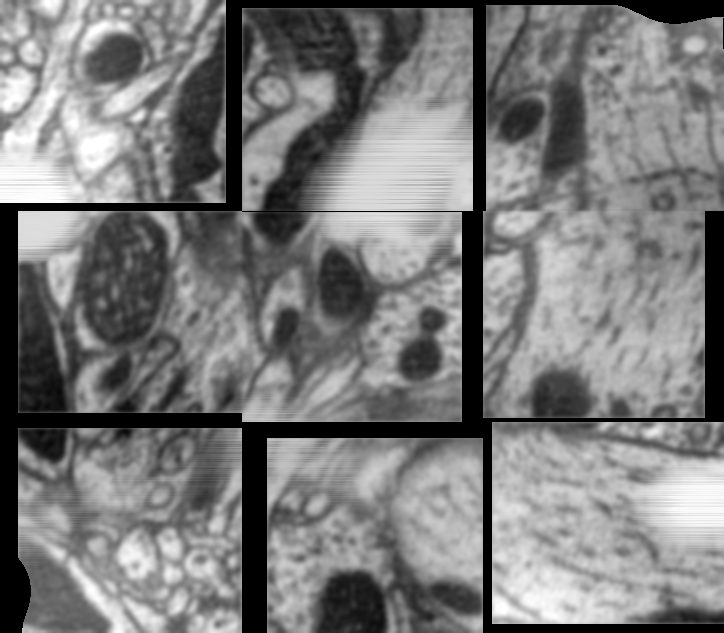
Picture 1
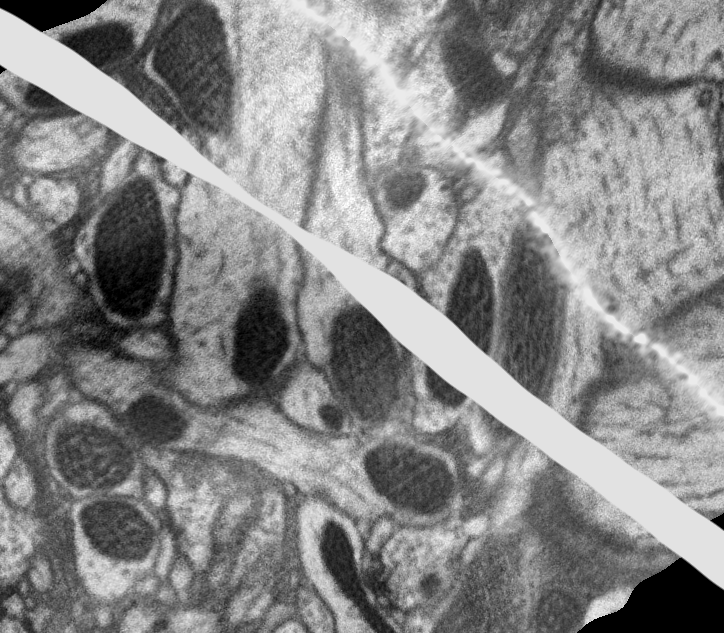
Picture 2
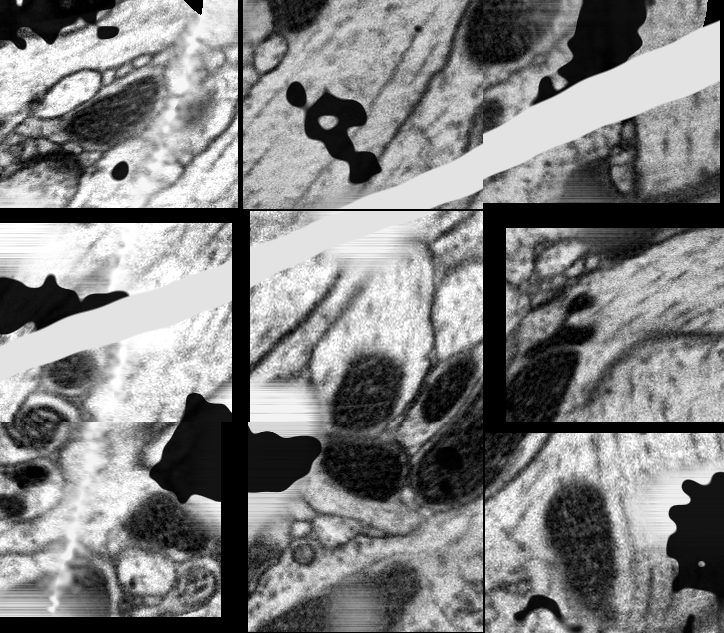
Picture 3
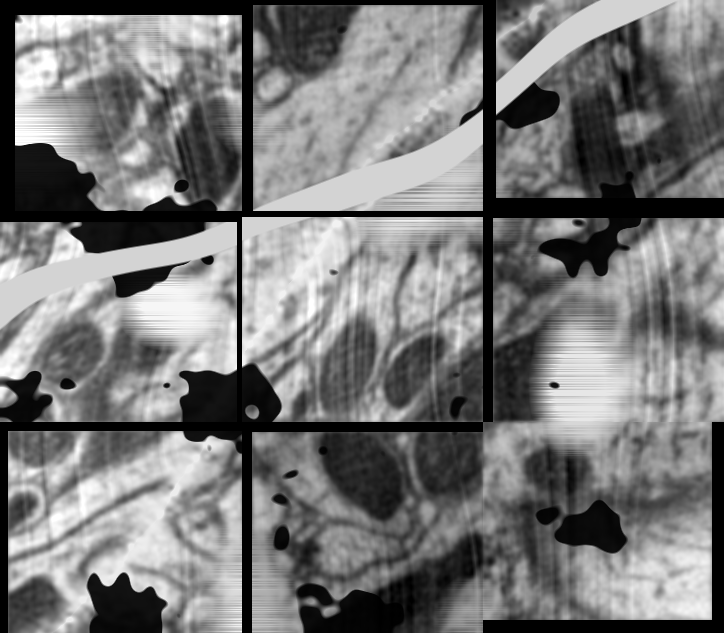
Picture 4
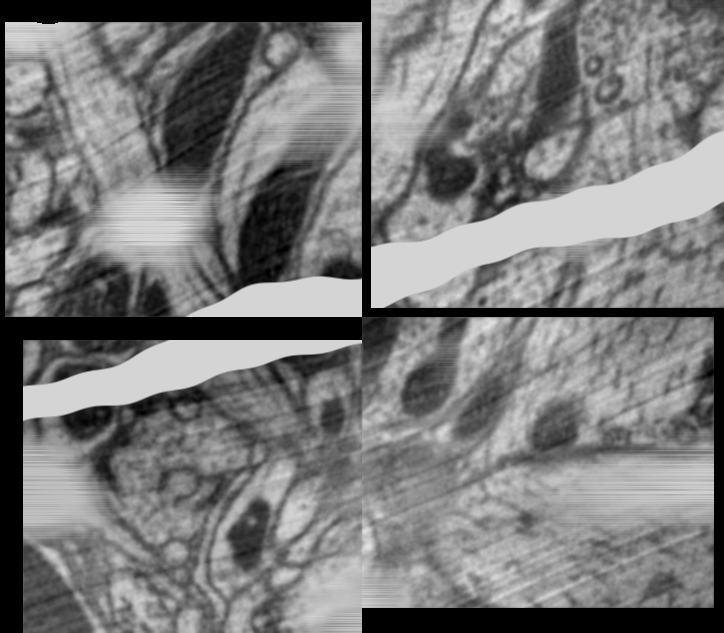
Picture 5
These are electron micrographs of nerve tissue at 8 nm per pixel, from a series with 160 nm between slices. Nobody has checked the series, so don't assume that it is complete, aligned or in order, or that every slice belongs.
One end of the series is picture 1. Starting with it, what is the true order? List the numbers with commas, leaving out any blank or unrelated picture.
1, 5, 2, 4, 3

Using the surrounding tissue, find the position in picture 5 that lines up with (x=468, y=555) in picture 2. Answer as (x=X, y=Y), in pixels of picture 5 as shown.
(x=369, y=564)

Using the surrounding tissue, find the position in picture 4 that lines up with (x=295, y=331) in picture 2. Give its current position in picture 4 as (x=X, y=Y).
(x=319, y=299)

